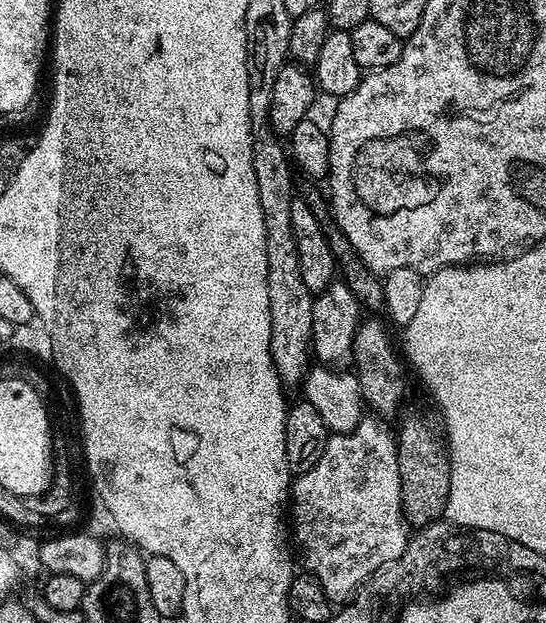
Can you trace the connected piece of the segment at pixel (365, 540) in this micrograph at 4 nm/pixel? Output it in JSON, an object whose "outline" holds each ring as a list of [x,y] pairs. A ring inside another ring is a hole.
{"outline":[[[364,415],[363,421],[351,432],[328,435],[325,454],[308,472],[294,477],[289,493],[289,508],[295,511],[293,540],[303,551],[306,571],[318,580],[333,602],[346,602],[383,564],[393,562],[407,548],[409,525],[403,515],[401,474],[397,466],[399,449],[394,435],[387,433],[382,419]]]}

